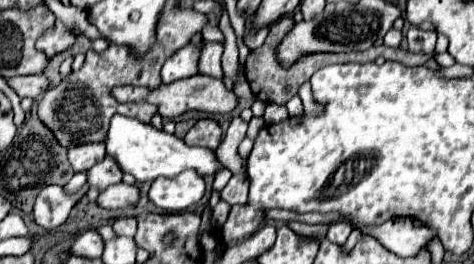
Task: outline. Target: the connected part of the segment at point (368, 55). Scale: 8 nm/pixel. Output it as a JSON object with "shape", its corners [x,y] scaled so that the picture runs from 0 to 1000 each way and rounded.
{"shape":[[[593,64],[593,72],[584,72],[584,80],[568,102],[568,133],[563,133],[559,163],[555,163],[546,186],[530,193],[525,216],[521,216],[521,299],[525,299],[525,322],[530,322],[530,352],[534,352],[546,383],[555,383],[555,390],[601,398],[618,360],[627,360],[627,337],[635,330],[635,314],[652,307],[665,269],[673,269],[677,254],[698,246],[698,239],[745,239],[745,231],[749,231],[749,239],[774,239],[774,231],[787,231],[787,223],[800,216],[800,208],[808,208],[812,223],[833,223],[833,231],[838,231],[838,223],[850,223],[850,216],[863,216],[863,193],[850,193],[846,178],[825,186],[825,178],[804,170],[804,178],[787,178],[787,186],[774,186],[774,193],[749,193],[749,201],[665,201],[665,208],[639,216],[639,223],[627,231],[618,254],[597,261],[597,254],[584,239],[584,223],[580,223],[580,178],[584,178],[584,163],[601,140],[601,125],[605,125],[614,102],[618,102],[618,72],[614,72],[614,64]]]}

